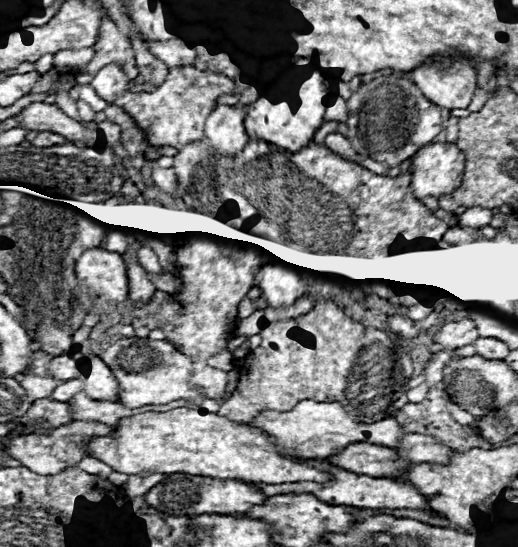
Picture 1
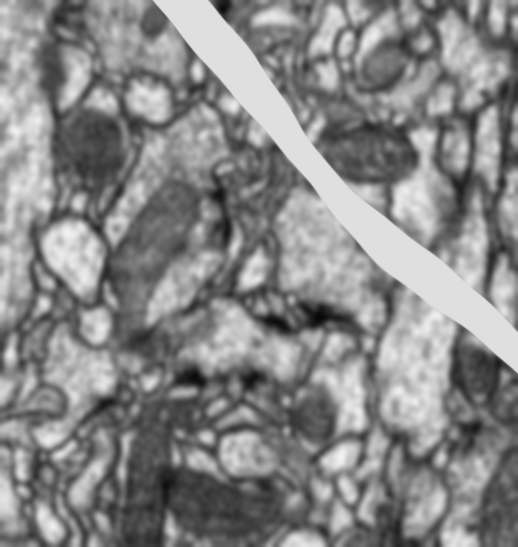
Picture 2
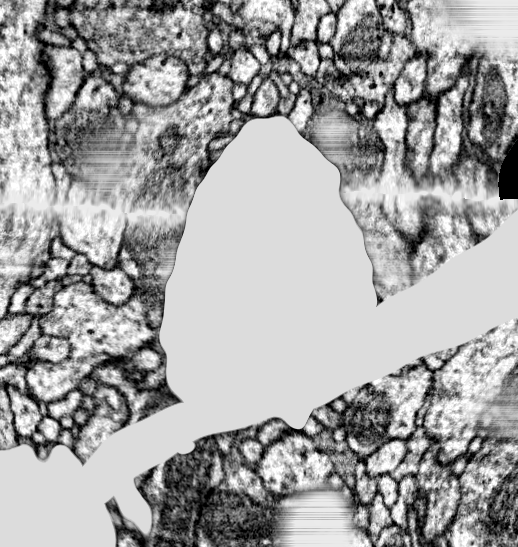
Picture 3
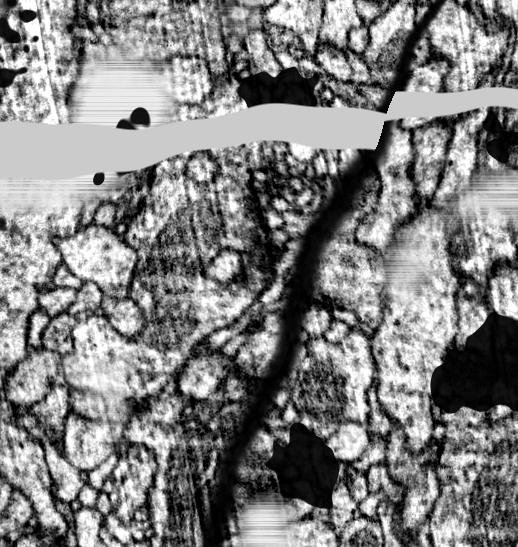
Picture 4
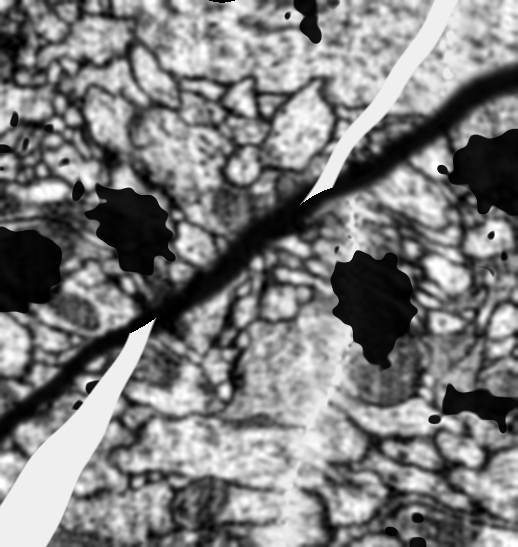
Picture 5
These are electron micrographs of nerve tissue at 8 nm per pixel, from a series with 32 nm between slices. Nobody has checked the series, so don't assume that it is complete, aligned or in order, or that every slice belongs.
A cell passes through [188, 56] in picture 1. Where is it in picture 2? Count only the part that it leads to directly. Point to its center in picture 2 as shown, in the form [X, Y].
[30, 383]

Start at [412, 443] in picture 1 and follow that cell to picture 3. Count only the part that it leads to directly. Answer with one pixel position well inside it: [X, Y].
[409, 87]

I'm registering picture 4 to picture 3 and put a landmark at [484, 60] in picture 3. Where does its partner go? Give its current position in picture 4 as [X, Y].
[509, 76]

